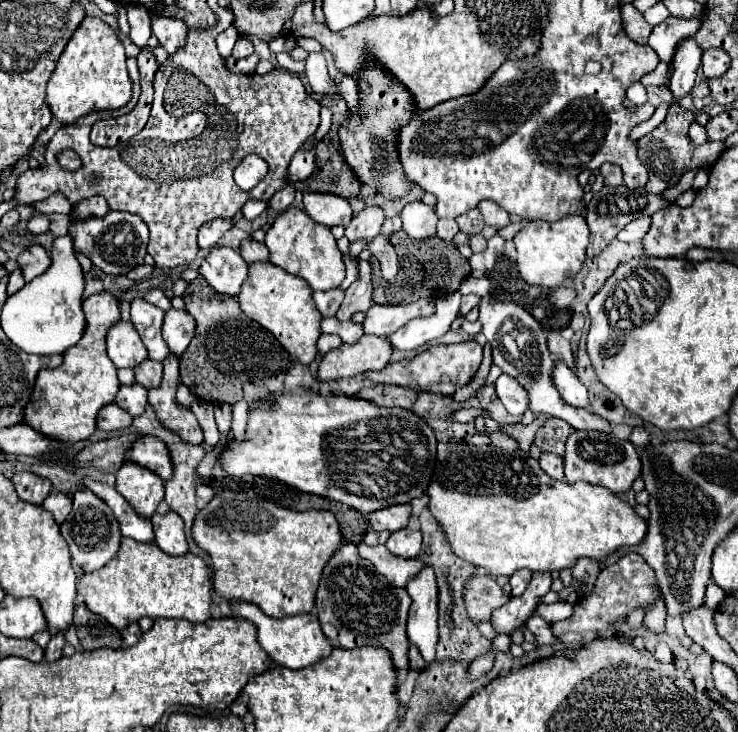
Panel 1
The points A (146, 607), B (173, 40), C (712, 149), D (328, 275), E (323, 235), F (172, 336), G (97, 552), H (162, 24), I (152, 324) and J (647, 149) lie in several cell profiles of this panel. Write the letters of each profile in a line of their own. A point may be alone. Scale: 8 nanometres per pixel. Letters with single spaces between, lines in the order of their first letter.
A
B H
C J
D E
F
G
I

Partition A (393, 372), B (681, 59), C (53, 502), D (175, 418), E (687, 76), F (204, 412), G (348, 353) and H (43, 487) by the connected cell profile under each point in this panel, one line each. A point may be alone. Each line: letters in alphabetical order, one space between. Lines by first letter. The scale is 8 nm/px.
A
B E
C
D
F
G
H

